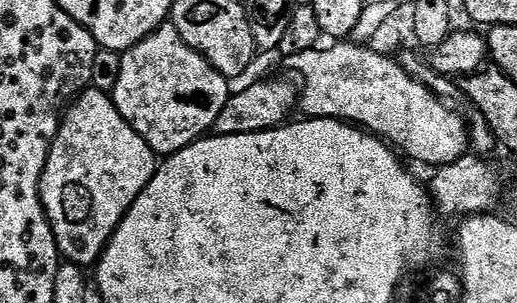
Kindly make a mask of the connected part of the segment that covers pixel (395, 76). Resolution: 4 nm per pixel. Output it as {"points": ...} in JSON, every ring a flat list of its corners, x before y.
{"points":[[338,41,330,46,334,47,326,47,323,51,320,51,321,49,313,49,302,52,299,55,294,55,288,59,288,65,290,65,291,69,302,78,302,83,300,82,300,111,303,111,301,113,303,116,311,119,341,119,351,125,357,125,389,141,399,152,405,153,405,151,407,151,416,162,427,163,430,169,437,169,444,165,448,165,471,150,470,128,467,120,464,117,462,120,461,113,453,111,453,109,450,108,453,106,451,106,447,100,442,99,436,93,432,93,432,89,428,89,420,81,416,81,413,75,410,75,404,70,401,62,399,62,397,58,381,55,380,53,374,52,368,45,353,43,351,41]]}

